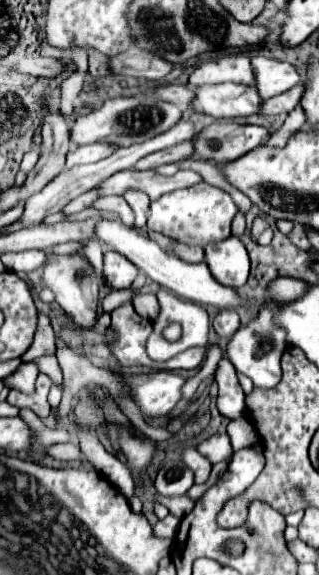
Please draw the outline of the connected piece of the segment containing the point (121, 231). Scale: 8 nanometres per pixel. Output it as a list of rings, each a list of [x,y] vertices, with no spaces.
[[[103,222],[97,224],[95,228],[97,238],[107,246],[117,250],[119,254],[125,254],[141,272],[145,272],[151,280],[155,280],[157,284],[169,288],[171,292],[175,292],[177,296],[191,300],[191,302],[199,302],[199,304],[215,304],[219,310],[225,308],[235,308],[237,304],[243,304],[243,300],[237,296],[237,292],[233,288],[227,288],[219,282],[215,282],[215,278],[211,276],[209,268],[201,262],[201,264],[187,264],[171,254],[167,254],[165,250],[161,250],[155,242],[151,242],[151,238],[145,232],[137,232],[135,228],[129,228],[121,222]]]

